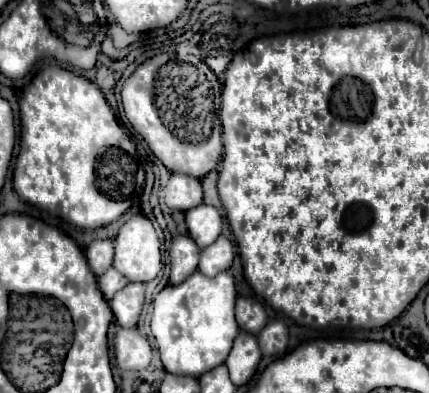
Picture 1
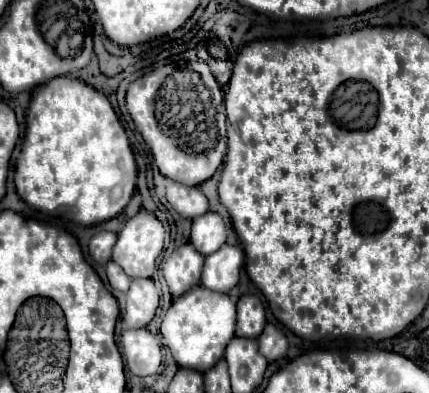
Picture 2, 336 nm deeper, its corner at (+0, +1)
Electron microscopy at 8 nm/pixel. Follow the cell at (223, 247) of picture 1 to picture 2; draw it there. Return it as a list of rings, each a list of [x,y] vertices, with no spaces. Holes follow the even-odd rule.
[[[222,245],[216,253],[206,257],[202,271],[202,285],[212,291],[228,293],[240,279],[242,261],[244,261],[242,247]]]

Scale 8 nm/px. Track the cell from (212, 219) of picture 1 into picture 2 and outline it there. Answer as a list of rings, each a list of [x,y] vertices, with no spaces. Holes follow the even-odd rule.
[[[204,213],[192,221],[192,237],[190,243],[202,253],[210,255],[218,251],[226,243],[226,227],[218,213]]]

